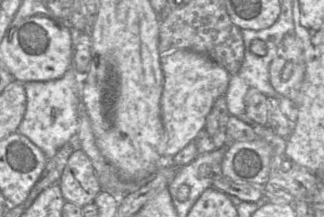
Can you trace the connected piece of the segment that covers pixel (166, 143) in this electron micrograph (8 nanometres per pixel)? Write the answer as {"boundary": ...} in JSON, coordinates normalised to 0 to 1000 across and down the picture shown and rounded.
{"boundary":[[[549,226],[497,253],[503,415],[494,452],[503,631],[485,700],[506,737],[531,737],[568,677],[602,654],[633,590],[636,544],[660,470],[704,410],[707,336],[645,263]]]}

